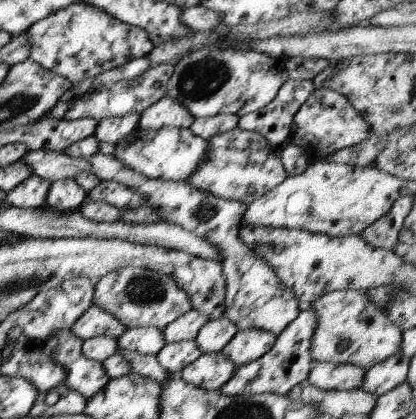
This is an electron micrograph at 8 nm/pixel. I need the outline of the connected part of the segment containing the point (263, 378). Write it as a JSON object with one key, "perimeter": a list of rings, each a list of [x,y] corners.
{"perimeter":[[[311,310],[299,312],[298,317],[282,330],[280,335],[275,336],[273,346],[261,358],[249,364],[236,367],[230,379],[218,389],[222,395],[258,395],[259,393],[273,393],[285,396],[296,384],[307,381],[308,374],[314,363],[311,358],[311,337],[314,328],[317,326],[316,314]]]}

